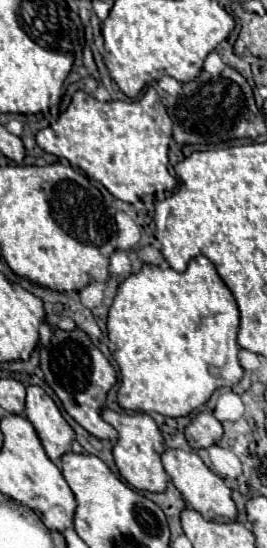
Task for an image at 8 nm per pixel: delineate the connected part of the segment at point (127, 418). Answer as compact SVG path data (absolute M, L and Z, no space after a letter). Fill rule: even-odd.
M109 408L103 410L103 420L109 422L119 432L117 444L113 446L113 456L121 476L137 490L165 492L169 482L169 476L161 464L161 454L165 450L165 444L155 420L149 414L117 414Z

